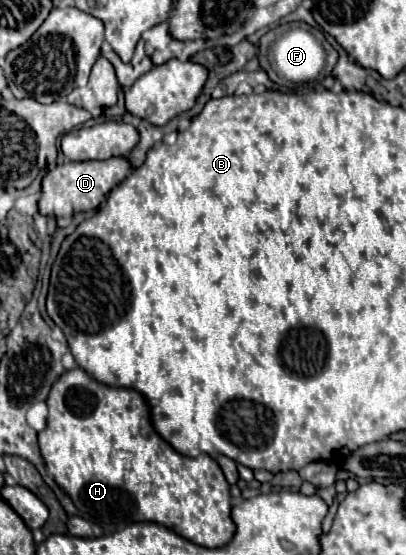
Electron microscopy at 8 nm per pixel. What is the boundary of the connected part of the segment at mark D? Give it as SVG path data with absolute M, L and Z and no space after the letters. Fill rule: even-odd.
M126 156L96 160L96 162L64 162L48 172L42 180L40 214L44 216L72 216L84 210L96 210L116 184L120 184L132 172L130 160Z

